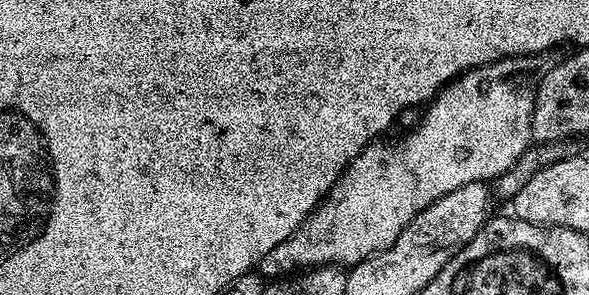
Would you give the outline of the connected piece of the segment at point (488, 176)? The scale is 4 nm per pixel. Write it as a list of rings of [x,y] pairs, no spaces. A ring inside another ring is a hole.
[[[543,54],[507,56],[504,60],[492,60],[486,64],[480,64],[477,68],[470,68],[469,71],[463,72],[458,78],[452,80],[450,84],[443,85],[434,100],[426,105],[425,111],[427,113],[420,118],[419,125],[400,144],[383,145],[379,144],[383,142],[372,142],[361,150],[361,154],[357,154],[357,158],[353,158],[353,162],[348,164],[347,169],[339,175],[339,181],[327,191],[326,196],[319,201],[318,206],[307,215],[306,222],[293,235],[285,238],[285,242],[273,246],[273,250],[269,250],[269,254],[265,254],[265,258],[259,264],[258,271],[267,278],[283,278],[288,274],[294,273],[296,270],[322,268],[325,264],[336,266],[360,264],[365,258],[369,258],[389,246],[393,246],[393,242],[397,242],[401,230],[405,230],[405,226],[409,226],[409,222],[415,217],[415,213],[425,210],[437,198],[441,198],[445,194],[449,194],[466,184],[491,182],[494,181],[495,177],[505,174],[505,170],[513,167],[521,158],[521,154],[525,154],[525,150],[531,147],[533,143],[531,114],[535,109],[535,90],[539,86],[539,81],[542,80],[545,74],[549,74],[549,70],[551,69],[552,61],[550,59],[546,60],[547,58]]]

